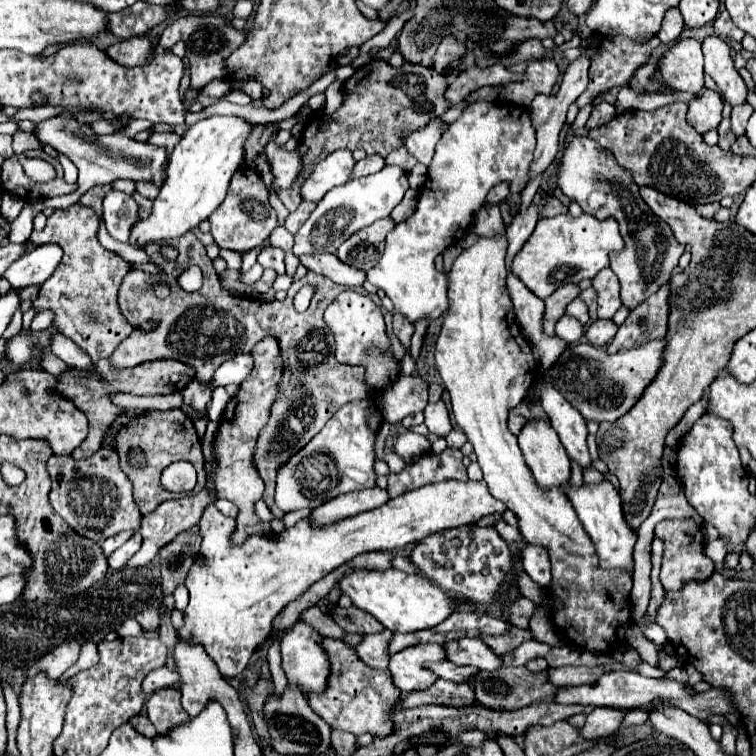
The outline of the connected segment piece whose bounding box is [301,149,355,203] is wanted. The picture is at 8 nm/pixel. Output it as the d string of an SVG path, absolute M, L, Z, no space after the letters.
M341 149L331 153L325 161L321 161L315 171L311 173L311 177L303 183L301 187L301 197L305 201L319 201L323 199L323 195L337 187L337 185L345 185L347 181L351 181L351 169L355 167L355 159L351 155L349 149Z

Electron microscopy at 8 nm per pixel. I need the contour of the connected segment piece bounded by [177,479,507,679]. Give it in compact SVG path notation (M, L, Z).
M449 479L407 491L375 511L365 511L323 529L313 529L307 519L301 519L283 535L255 535L245 545L235 547L229 543L235 521L221 515L215 501L211 501L197 525L203 537L199 553L207 561L195 563L189 569L185 581L189 605L185 609L185 625L177 633L191 643L203 643L225 679L239 677L253 651L269 641L271 623L281 609L339 565L367 551L393 551L419 541L427 533L475 523L483 515L505 511L507 505L485 491L485 481Z

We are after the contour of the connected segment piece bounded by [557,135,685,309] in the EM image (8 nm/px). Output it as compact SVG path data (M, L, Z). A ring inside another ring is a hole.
M587 135L575 137L563 153L557 185L571 201L577 201L585 213L601 219L615 217L619 221L625 249L623 253L611 253L611 269L621 281L623 305L633 309L669 281L685 247L675 239L671 227L651 213L639 195L639 185L633 181L633 175L615 161L615 155L609 149L603 149ZM649 247L653 247L653 257L647 253Z

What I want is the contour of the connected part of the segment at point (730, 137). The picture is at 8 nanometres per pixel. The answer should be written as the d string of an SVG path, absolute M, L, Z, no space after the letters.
M723 119L721 123L719 123L719 147L723 149L723 151L729 151L731 149L731 145L735 143L735 135L731 133L731 127L729 127L729 119Z

